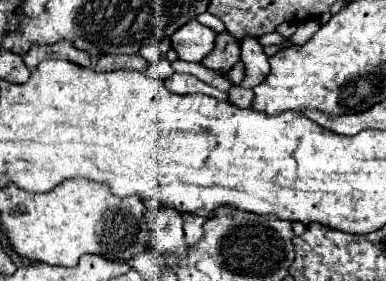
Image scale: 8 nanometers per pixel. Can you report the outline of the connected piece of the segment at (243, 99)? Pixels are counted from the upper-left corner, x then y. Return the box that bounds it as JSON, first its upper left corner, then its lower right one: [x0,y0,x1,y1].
[229,85,255,107]

